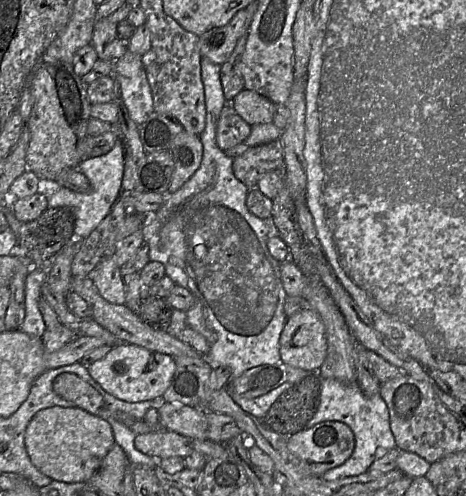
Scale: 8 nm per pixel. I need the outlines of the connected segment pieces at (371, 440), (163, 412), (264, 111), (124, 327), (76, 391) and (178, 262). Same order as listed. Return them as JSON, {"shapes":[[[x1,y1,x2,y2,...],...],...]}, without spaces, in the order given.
{"shapes":[[[321,379,319,382,319,404,305,428,310,428,322,421,339,421,354,433,355,448,352,455,340,466,321,475,324,480,358,476,368,471,370,465,396,447,390,428,389,411,380,394,366,396,358,383,345,383,336,379]],[[158,401,156,406,161,428,183,436,207,440,206,412,179,402]],[[243,89,230,104,250,126,273,122,276,106,255,91]],[[90,276,73,278,70,284,70,291,79,294,88,303,92,318,102,327,114,334,120,341,127,342,136,346,146,348,151,351,175,356,200,357,193,348,186,343,174,338,167,332,156,330,144,323,134,312,132,312,125,304,112,304,105,300,99,293]],[[74,373,59,375,53,384,54,391,67,401,74,402,92,415,103,407,103,398,88,382]],[[206,57,201,58,201,78,204,86,205,106,206,106,206,125,203,132,199,135,203,145,203,157,200,167,195,174,175,193,166,194,163,206,145,220,141,228,144,243,149,248,149,259,151,262,160,262,165,267,165,273,175,285,179,285,191,292,194,298,193,306,187,310,186,318,188,325,196,332,203,335,209,344,209,351,205,356,211,368,226,366,230,369,230,379,237,378,246,370,264,364,275,364,281,361,279,354,279,339,284,328,287,316,284,313,284,303,287,297,281,280,281,263,276,261,269,253,267,239,273,233,271,220,262,220,249,212,246,206,246,199,250,189,240,182,233,173,233,159,222,151,216,141,217,126,222,109,227,104,221,83,221,65,213,63]]]}

